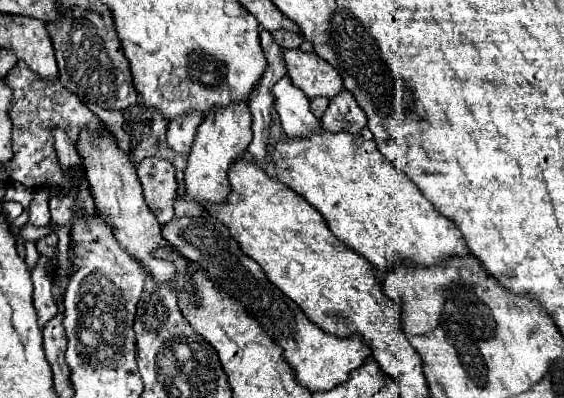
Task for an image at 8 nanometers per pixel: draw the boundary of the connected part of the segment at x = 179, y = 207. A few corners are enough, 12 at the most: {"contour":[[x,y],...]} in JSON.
{"contour":[[191,199],[175,201],[175,217],[199,217],[203,207]]}

